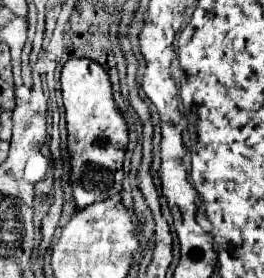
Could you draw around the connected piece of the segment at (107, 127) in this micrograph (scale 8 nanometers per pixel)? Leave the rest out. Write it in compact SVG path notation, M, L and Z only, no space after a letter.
M70 58L60 76L62 98L68 122L70 188L76 210L106 200L122 190L122 160L128 144L128 128L112 98L112 84L106 70L88 58Z

